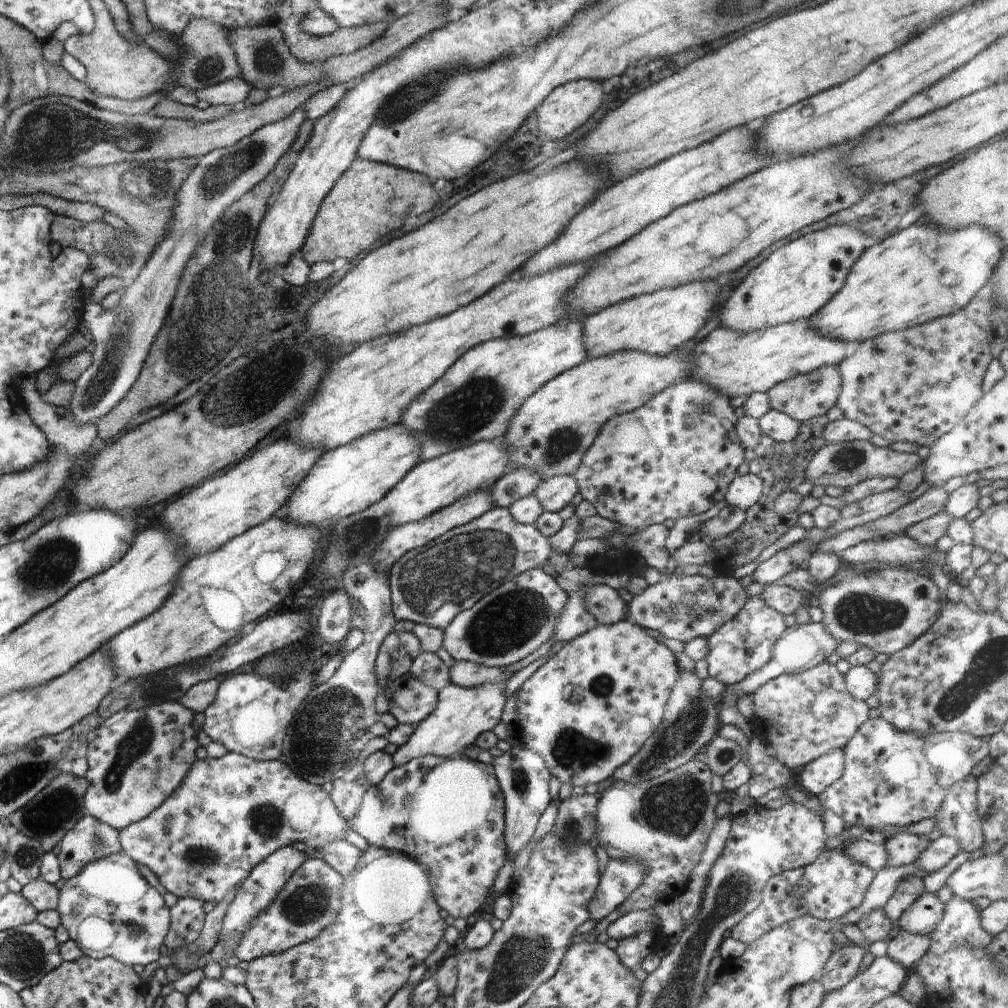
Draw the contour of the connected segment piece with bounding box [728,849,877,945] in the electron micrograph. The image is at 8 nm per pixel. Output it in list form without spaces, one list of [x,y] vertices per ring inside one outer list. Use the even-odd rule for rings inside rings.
[[[841,849],[821,852],[809,866],[772,876],[760,892],[758,907],[744,916],[728,935],[750,945],[762,934],[794,920],[796,916],[807,915],[819,920],[840,919],[862,904],[876,874],[868,866],[849,858]]]

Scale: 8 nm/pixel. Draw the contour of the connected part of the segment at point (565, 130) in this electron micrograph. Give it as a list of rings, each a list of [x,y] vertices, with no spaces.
[[[578,80],[578,82],[567,82],[557,86],[554,92],[546,96],[546,100],[542,102],[538,110],[540,132],[558,140],[568,136],[570,132],[580,128],[580,124],[584,124],[602,106],[602,94],[604,92],[602,92],[600,82],[594,82],[594,80]]]

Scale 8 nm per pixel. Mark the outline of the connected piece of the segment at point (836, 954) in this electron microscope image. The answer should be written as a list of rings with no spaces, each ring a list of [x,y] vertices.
[[[855,944],[845,948],[836,947],[828,958],[824,974],[819,981],[825,994],[830,994],[851,982],[859,974],[860,963],[865,955],[866,950]]]

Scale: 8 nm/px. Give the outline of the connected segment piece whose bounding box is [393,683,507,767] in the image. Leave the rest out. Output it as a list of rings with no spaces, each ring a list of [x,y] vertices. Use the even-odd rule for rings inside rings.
[[[448,684],[438,691],[438,705],[425,720],[417,726],[412,737],[393,755],[394,767],[401,766],[412,758],[424,755],[438,755],[444,758],[459,758],[464,748],[474,745],[482,732],[492,731],[501,722],[506,703],[505,684],[482,684],[474,688]]]

